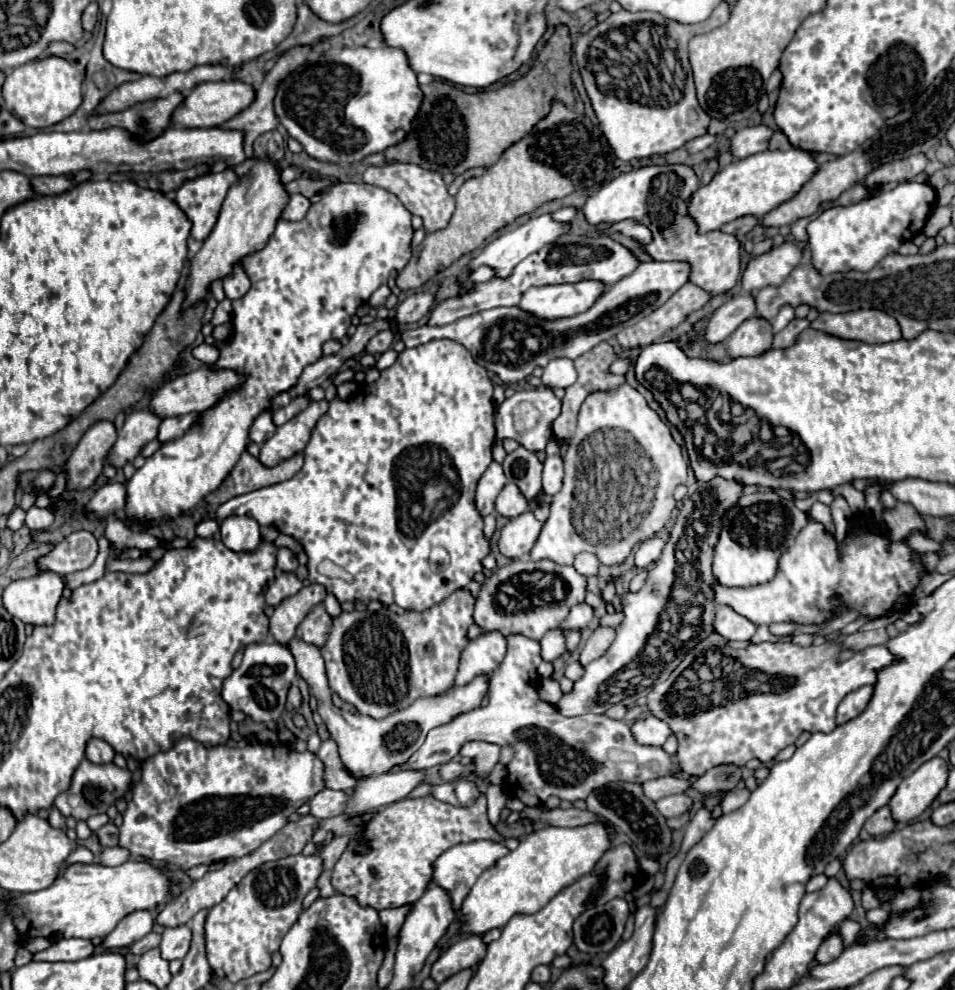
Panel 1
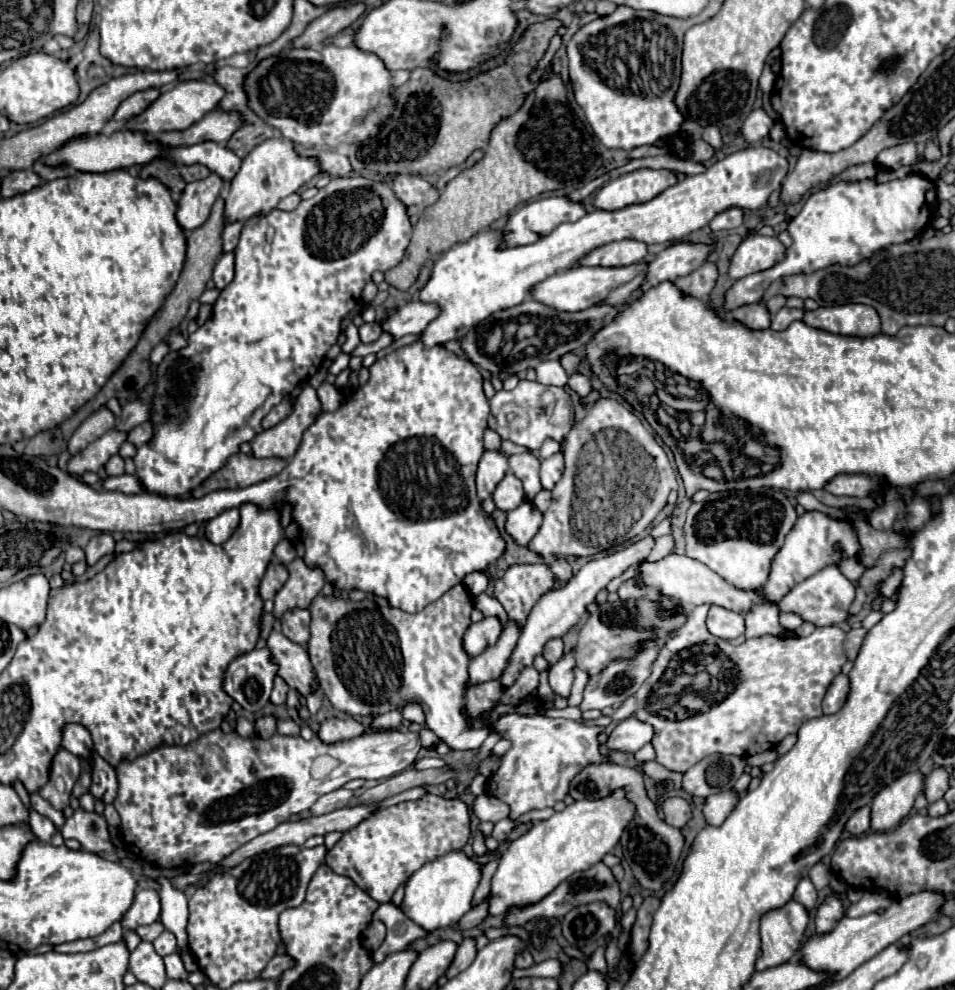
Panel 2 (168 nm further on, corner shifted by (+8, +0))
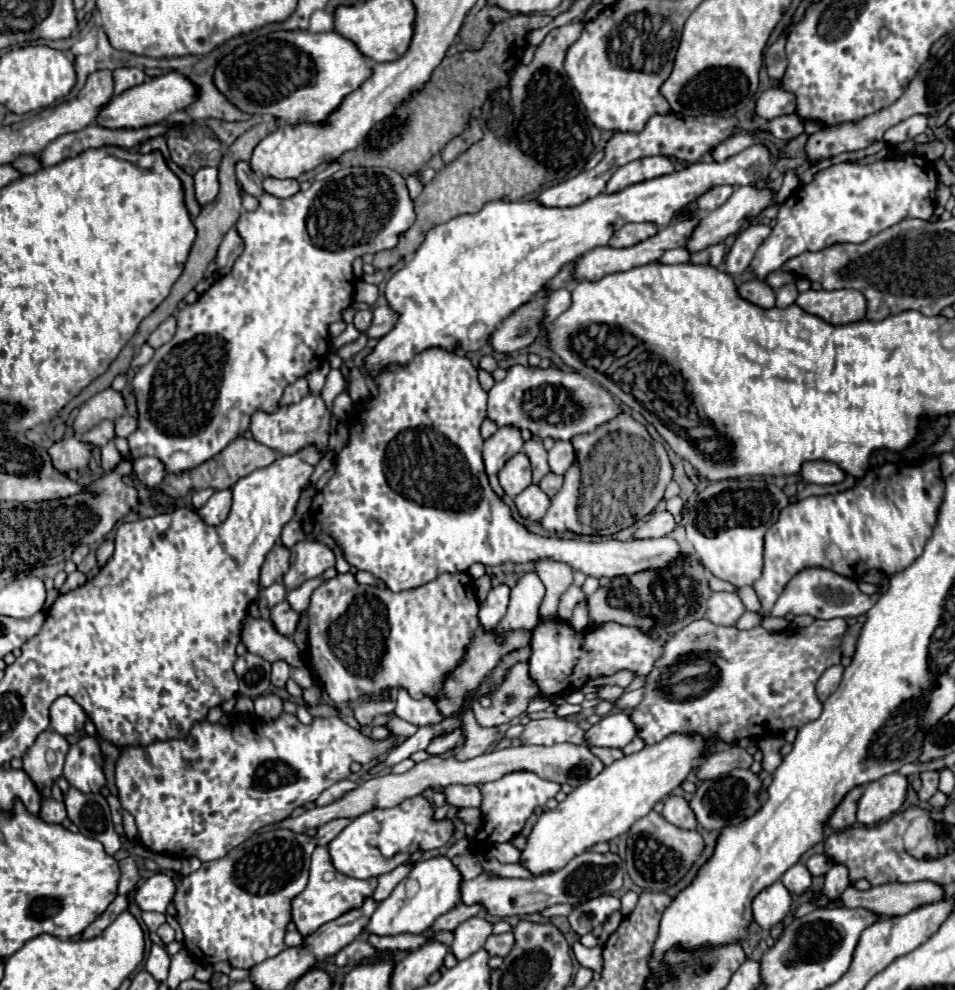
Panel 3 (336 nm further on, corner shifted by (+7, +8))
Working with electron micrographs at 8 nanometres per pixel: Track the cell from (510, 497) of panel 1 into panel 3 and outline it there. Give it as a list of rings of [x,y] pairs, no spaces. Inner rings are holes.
[[[520,452],[518,456],[512,456],[504,468],[498,472],[500,486],[508,496],[518,496],[522,490],[526,490],[532,482],[532,472],[530,472],[530,462],[526,456]]]

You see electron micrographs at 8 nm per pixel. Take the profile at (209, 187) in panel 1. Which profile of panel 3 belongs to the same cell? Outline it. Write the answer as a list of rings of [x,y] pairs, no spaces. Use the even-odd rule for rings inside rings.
[[[200,168],[194,174],[196,200],[200,206],[210,204],[218,194],[218,170],[216,168]]]

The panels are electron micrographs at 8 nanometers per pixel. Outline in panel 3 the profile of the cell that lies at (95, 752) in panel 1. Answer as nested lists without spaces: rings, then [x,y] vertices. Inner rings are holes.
[[[62,696],[50,706],[50,722],[52,722],[54,732],[58,732],[62,736],[76,734],[76,732],[84,730],[86,712],[72,698]]]

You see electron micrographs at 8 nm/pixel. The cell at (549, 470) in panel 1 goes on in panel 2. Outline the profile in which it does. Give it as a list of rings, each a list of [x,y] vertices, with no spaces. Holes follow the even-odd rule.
[[[557,452],[547,460],[541,460],[541,484],[545,490],[553,490],[553,486],[561,480],[563,474],[563,454]]]

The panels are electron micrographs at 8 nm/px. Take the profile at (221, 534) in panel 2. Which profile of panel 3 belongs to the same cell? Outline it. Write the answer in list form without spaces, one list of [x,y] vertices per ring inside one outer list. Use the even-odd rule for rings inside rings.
[[[230,490],[214,492],[212,498],[204,506],[204,522],[208,526],[222,524],[226,520],[226,516],[228,516],[230,508],[232,508],[232,492]]]

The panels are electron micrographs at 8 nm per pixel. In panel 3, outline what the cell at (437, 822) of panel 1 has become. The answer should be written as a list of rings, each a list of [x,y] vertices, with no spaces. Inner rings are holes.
[[[420,794],[386,810],[372,810],[354,818],[330,844],[328,852],[338,872],[352,878],[378,878],[404,864],[416,850],[442,848],[454,836],[454,822],[436,820],[434,806]]]

